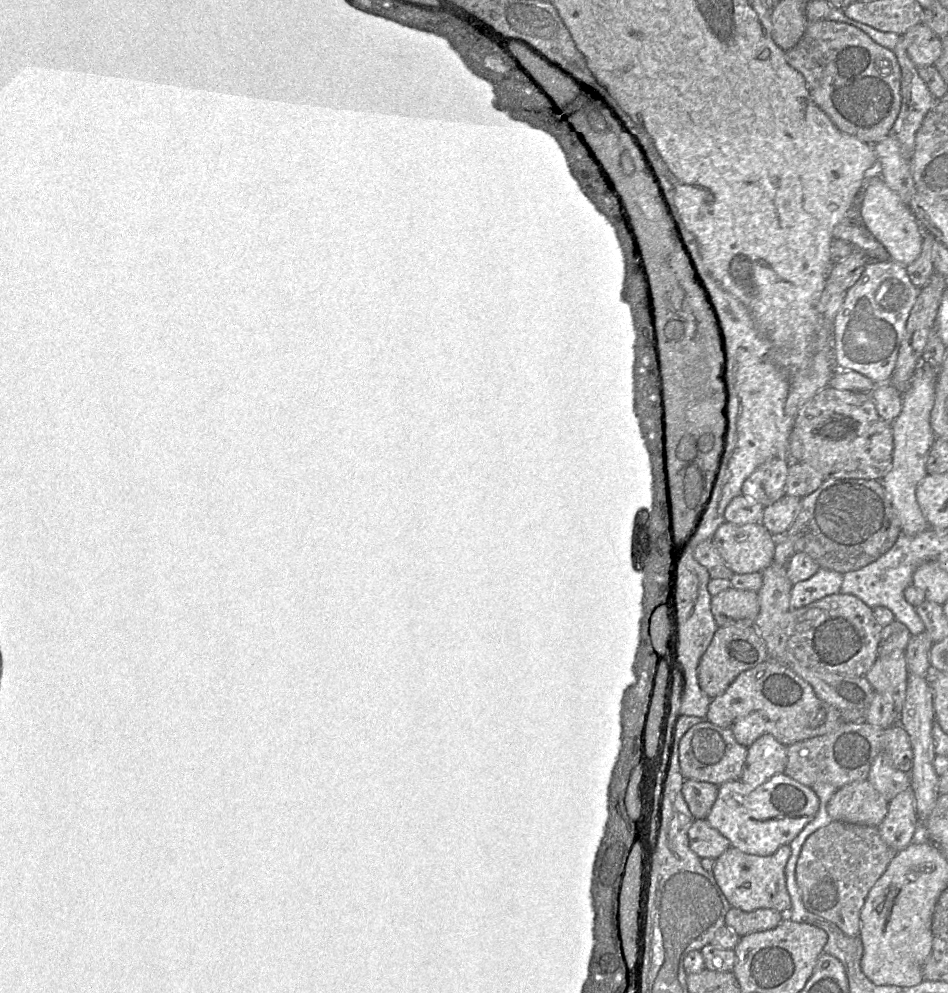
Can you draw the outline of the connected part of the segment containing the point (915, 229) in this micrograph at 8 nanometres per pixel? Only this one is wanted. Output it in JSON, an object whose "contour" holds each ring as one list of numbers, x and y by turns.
{"contour":[[880,175,869,176,863,193,860,216,866,228,886,248,892,260,905,267,914,262,922,250,923,228,908,205,887,186]]}

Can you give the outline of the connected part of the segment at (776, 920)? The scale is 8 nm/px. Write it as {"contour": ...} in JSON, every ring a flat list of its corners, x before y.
{"contour":[[731,908,725,916,725,924,740,937,777,927,787,915,773,909,743,911]]}

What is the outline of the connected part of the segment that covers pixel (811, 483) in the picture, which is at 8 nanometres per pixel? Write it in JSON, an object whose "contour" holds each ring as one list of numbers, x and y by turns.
{"contour":[[790,460,786,494,804,498,816,491,825,477,808,464]]}

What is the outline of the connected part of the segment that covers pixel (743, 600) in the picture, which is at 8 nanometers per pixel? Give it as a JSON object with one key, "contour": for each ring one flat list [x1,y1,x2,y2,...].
{"contour":[[727,588,711,599,711,611,717,625,755,626,759,614,758,593]]}

